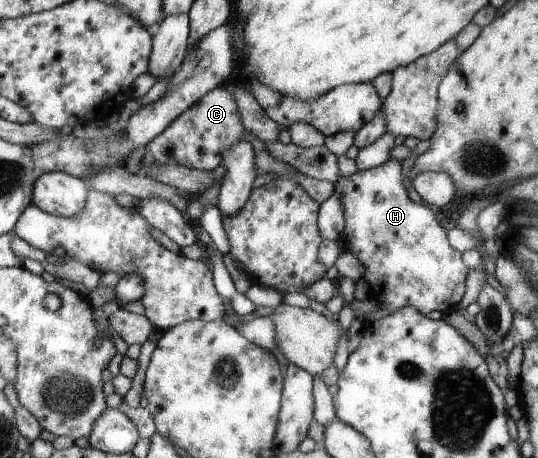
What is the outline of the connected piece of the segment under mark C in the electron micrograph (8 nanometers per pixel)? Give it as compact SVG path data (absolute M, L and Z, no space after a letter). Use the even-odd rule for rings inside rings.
M222 87L207 92L195 105L186 108L165 131L146 144L139 175L145 175L154 165L213 171L222 164L223 152L243 141L243 134L247 132L237 101Z

